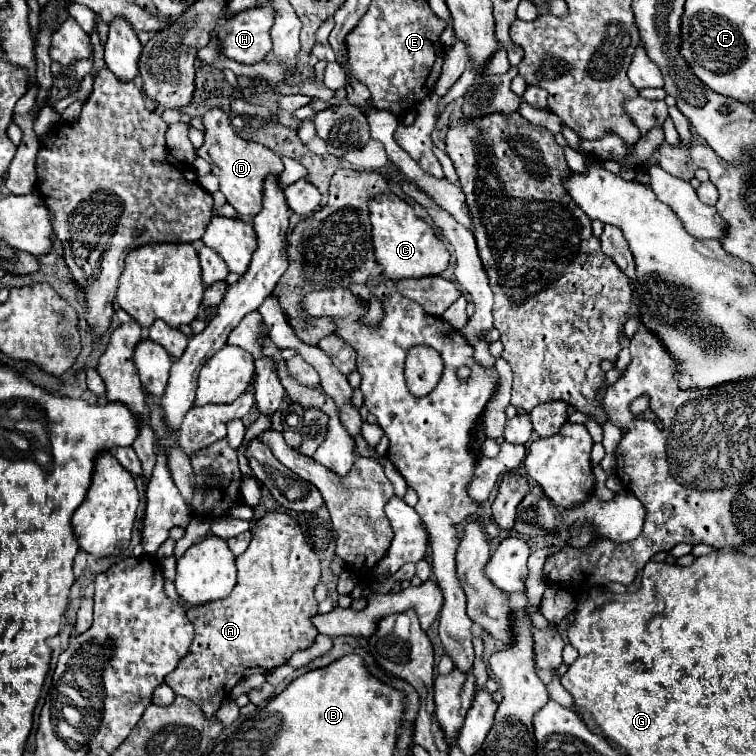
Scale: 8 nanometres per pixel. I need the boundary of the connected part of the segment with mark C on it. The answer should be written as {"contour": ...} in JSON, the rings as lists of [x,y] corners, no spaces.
{"contour":[[[382,193],[370,201],[372,221],[372,245],[382,275],[388,281],[438,277],[450,261],[450,253],[436,231],[420,217],[416,217],[412,205],[396,197],[394,193]]]}

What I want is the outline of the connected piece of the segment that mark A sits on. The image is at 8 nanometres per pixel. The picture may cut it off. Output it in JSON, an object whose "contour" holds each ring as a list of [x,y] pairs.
{"contour":[[[268,513],[260,521],[256,521],[250,533],[252,541],[248,549],[240,557],[236,557],[238,581],[232,593],[226,599],[186,611],[186,617],[196,629],[196,637],[190,645],[190,653],[170,675],[166,675],[164,681],[176,695],[194,701],[206,717],[212,717],[220,709],[220,705],[228,699],[228,693],[240,679],[254,673],[268,673],[270,669],[284,665],[290,655],[300,649],[308,649],[318,635],[310,619],[316,615],[318,609],[314,587],[320,581],[320,559],[308,547],[302,529],[292,517],[284,513]]]}

